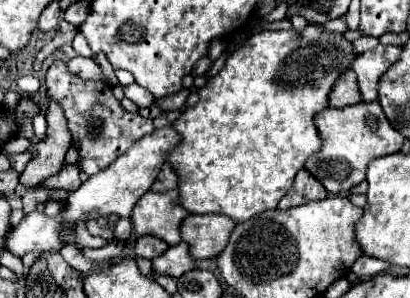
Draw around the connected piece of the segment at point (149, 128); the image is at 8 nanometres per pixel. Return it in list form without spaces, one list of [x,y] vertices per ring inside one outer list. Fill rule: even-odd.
[[[55,60],[45,74],[47,100],[63,108],[69,132],[73,136],[73,146],[79,152],[79,170],[87,176],[105,170],[121,154],[125,154],[137,140],[153,132],[153,122],[139,114],[129,114],[121,108],[121,102],[113,98],[111,88],[105,82],[85,82],[75,74],[67,72],[63,60]]]

